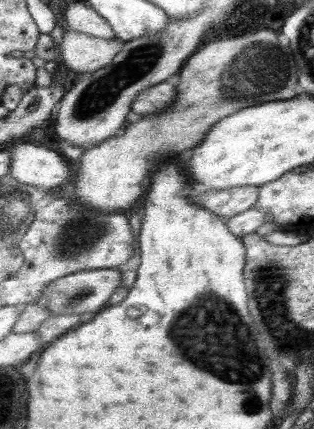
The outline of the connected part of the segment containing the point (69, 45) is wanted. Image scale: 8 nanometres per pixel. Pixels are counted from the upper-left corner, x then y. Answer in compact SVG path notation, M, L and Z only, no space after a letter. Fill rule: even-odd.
M66 30L58 48L62 51L64 65L75 73L94 73L114 60L125 46L124 41L92 36L83 32Z

